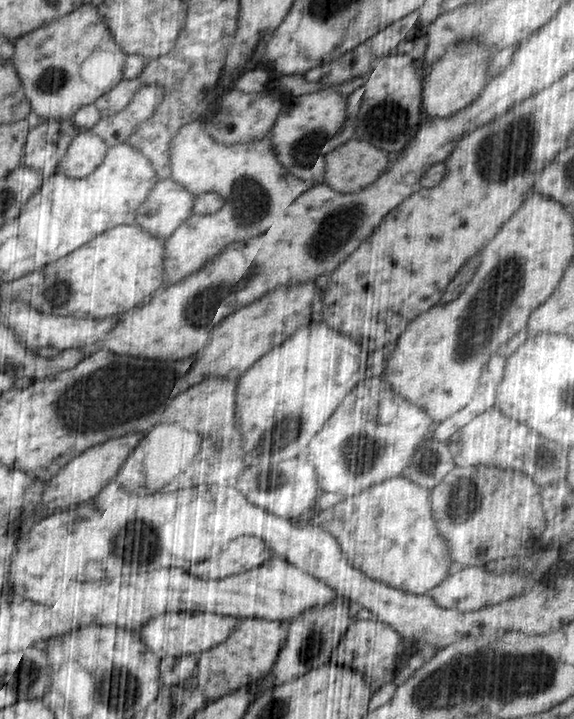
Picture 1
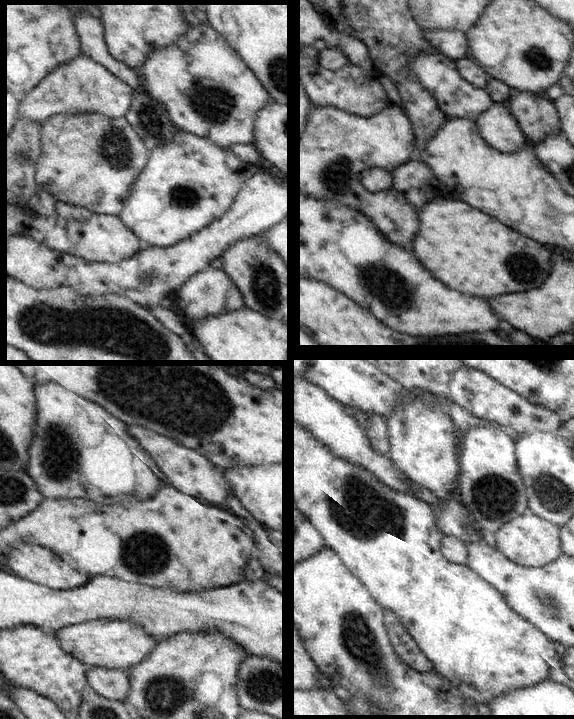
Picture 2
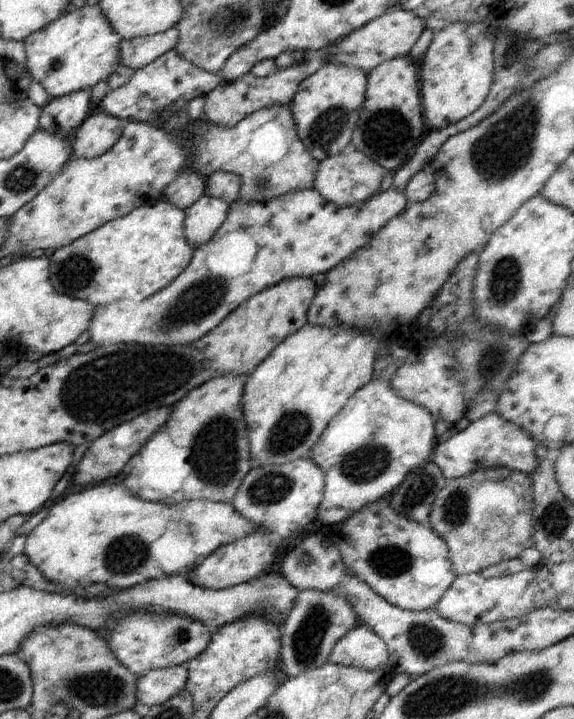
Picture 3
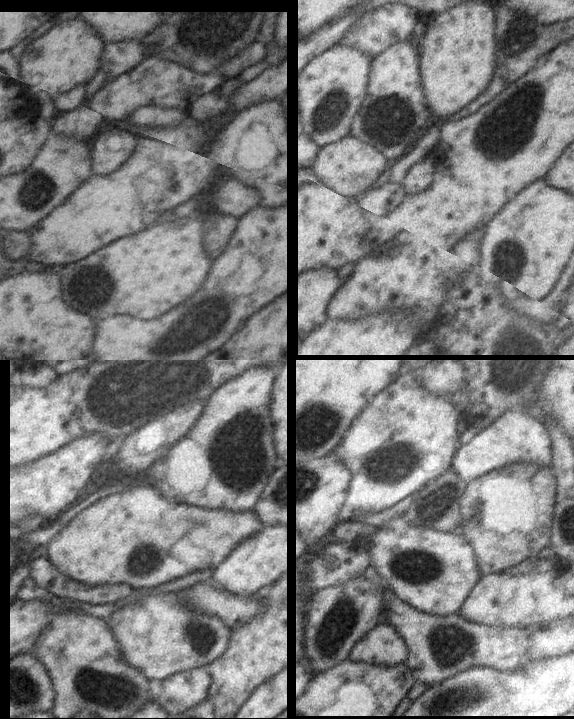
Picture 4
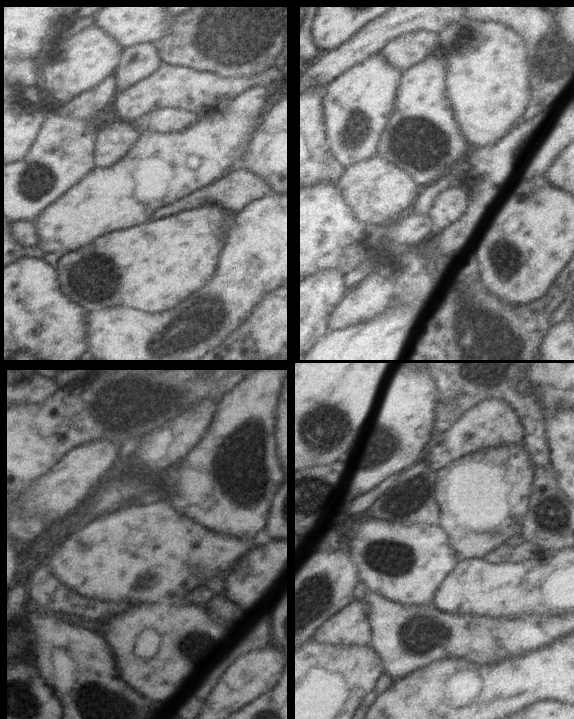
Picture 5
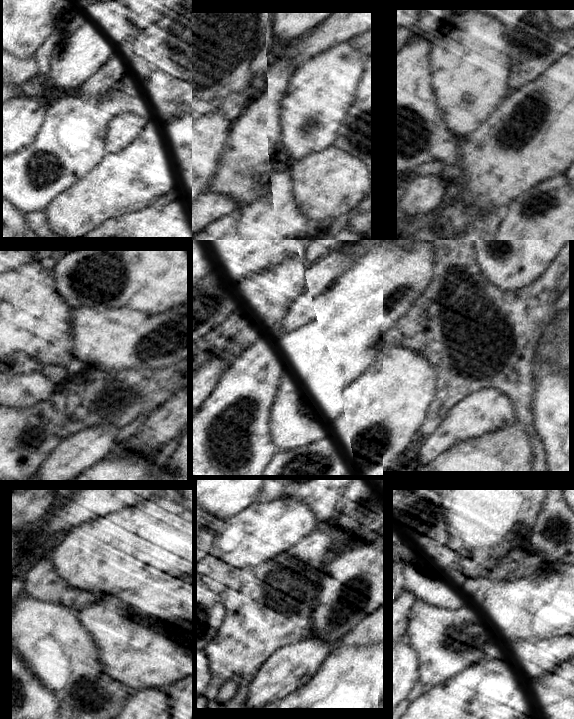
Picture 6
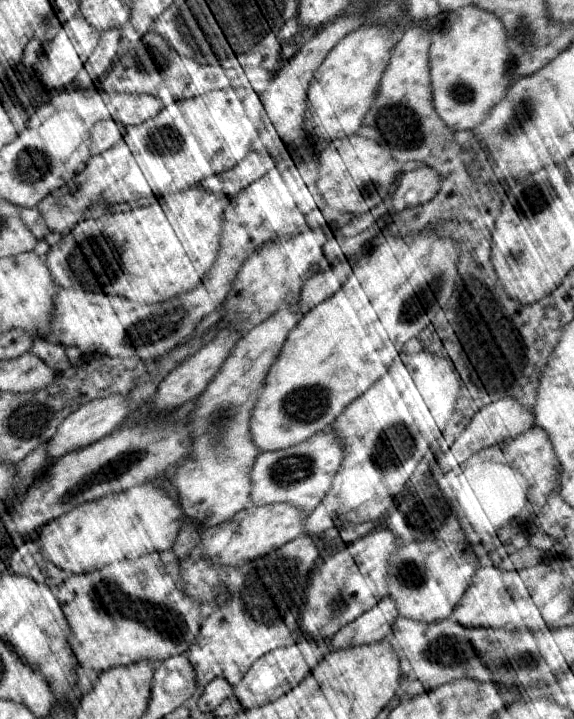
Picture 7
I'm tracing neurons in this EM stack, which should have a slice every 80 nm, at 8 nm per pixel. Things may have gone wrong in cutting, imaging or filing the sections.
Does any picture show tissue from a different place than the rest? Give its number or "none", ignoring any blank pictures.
none

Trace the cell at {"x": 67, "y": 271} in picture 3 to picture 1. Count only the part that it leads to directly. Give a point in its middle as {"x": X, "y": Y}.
{"x": 121, "y": 270}

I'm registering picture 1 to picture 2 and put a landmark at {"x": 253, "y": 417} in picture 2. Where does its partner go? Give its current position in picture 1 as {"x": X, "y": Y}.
{"x": 29, "y": 419}

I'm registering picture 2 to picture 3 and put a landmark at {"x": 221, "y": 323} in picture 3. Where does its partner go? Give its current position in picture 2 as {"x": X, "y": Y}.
{"x": 374, "y": 315}

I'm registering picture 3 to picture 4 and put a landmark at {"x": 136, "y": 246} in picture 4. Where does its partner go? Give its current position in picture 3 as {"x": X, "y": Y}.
{"x": 124, "y": 228}

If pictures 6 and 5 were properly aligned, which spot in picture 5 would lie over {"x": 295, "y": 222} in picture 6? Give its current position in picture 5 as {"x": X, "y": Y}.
{"x": 348, "y": 225}

